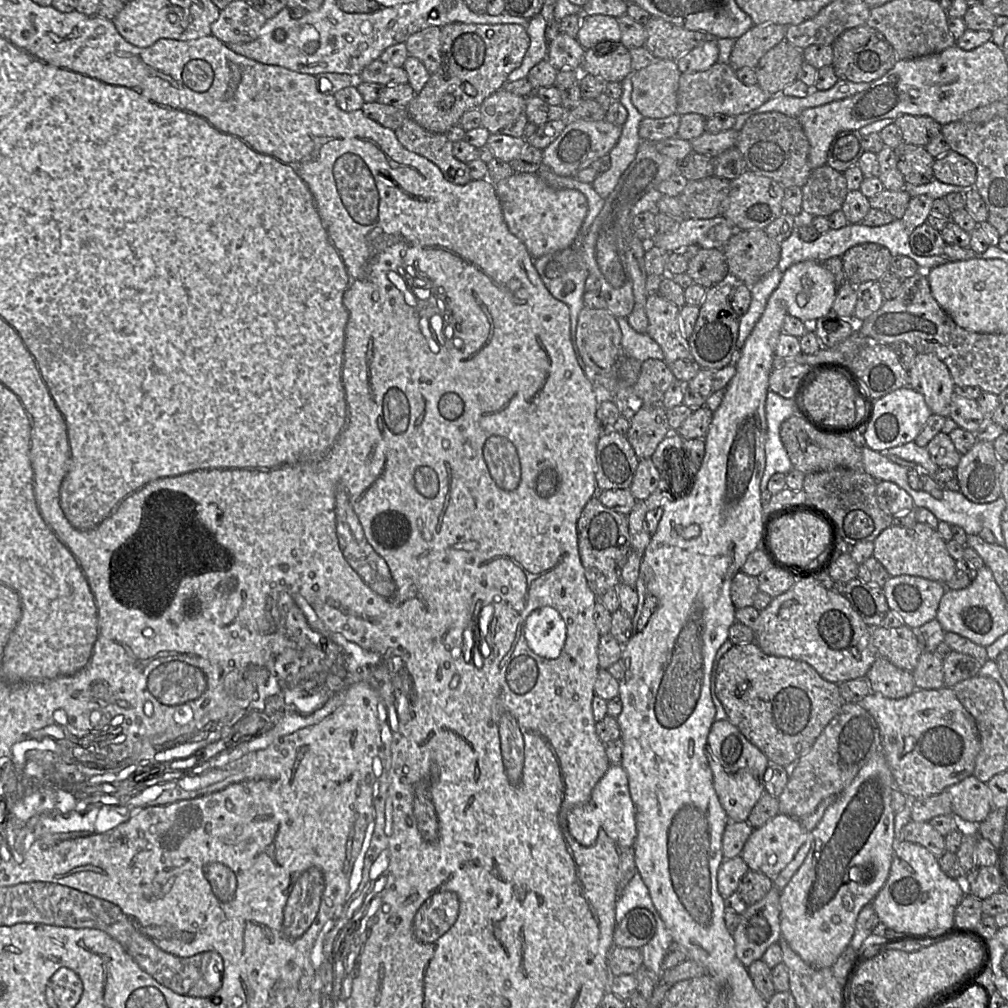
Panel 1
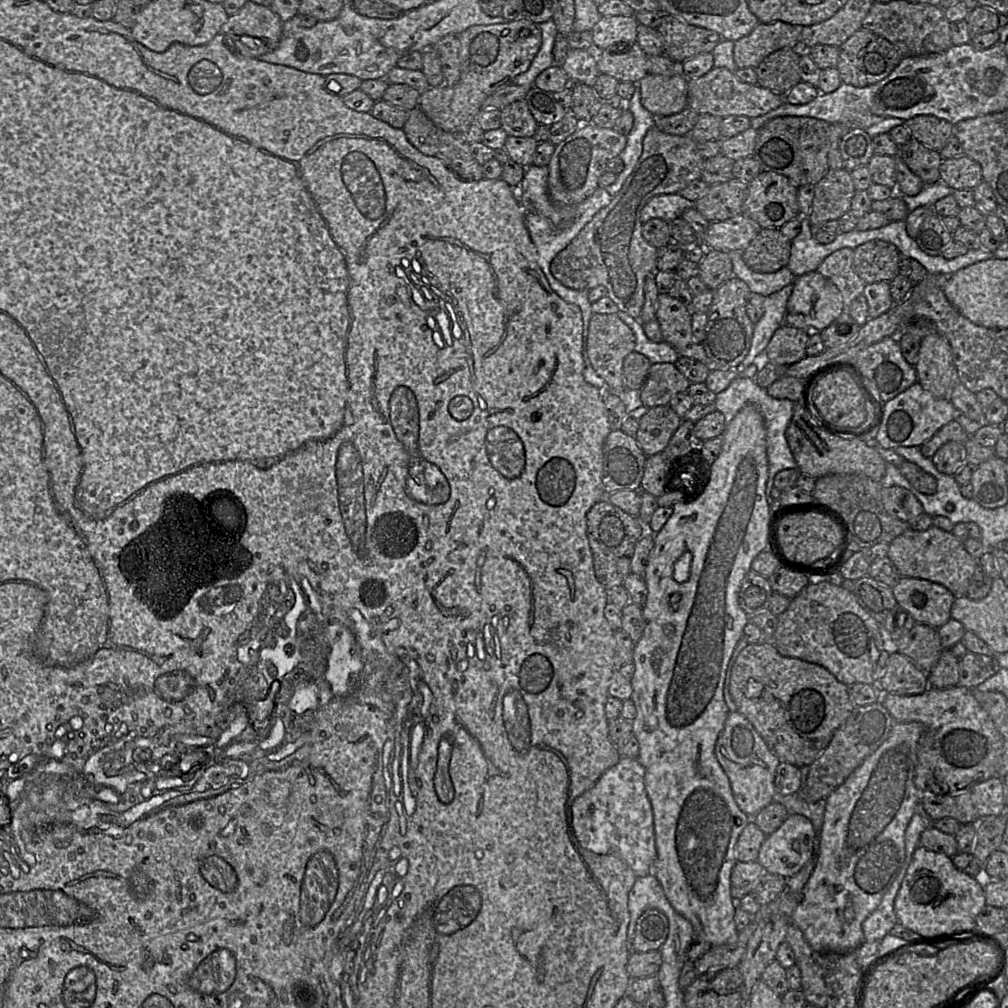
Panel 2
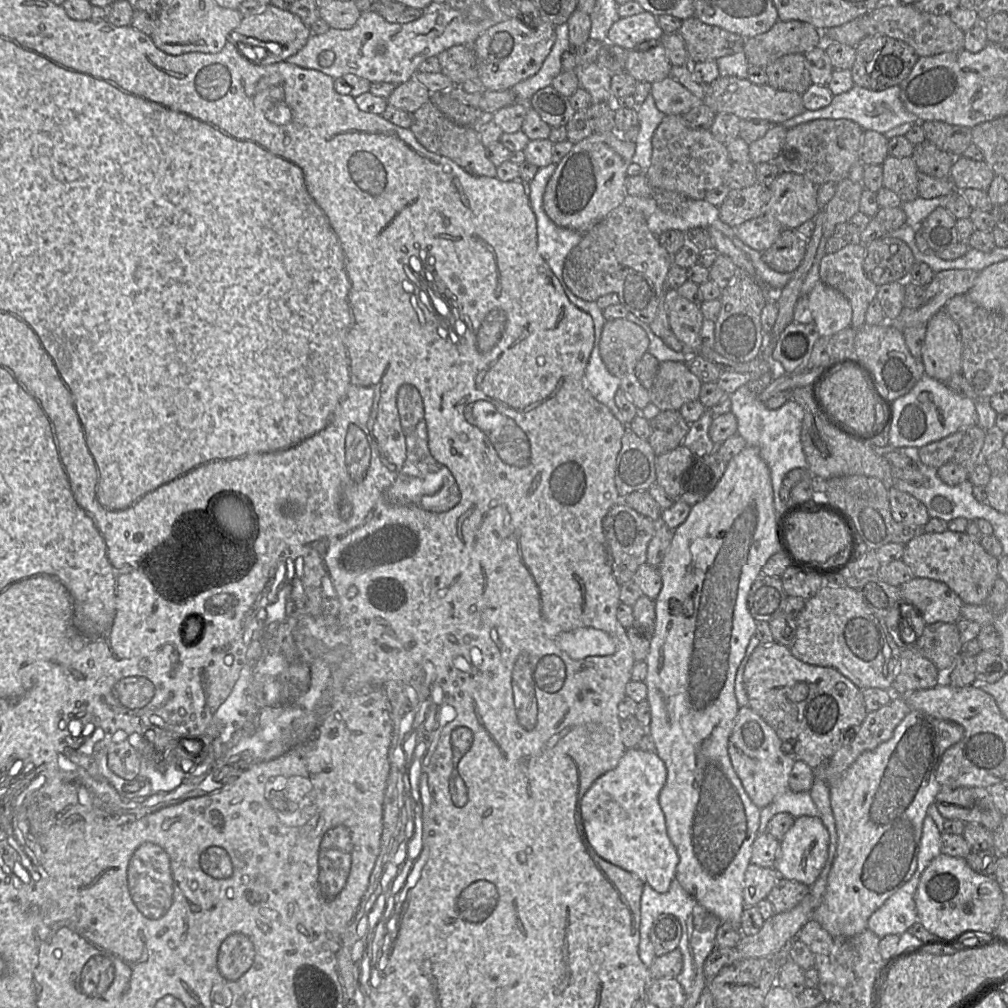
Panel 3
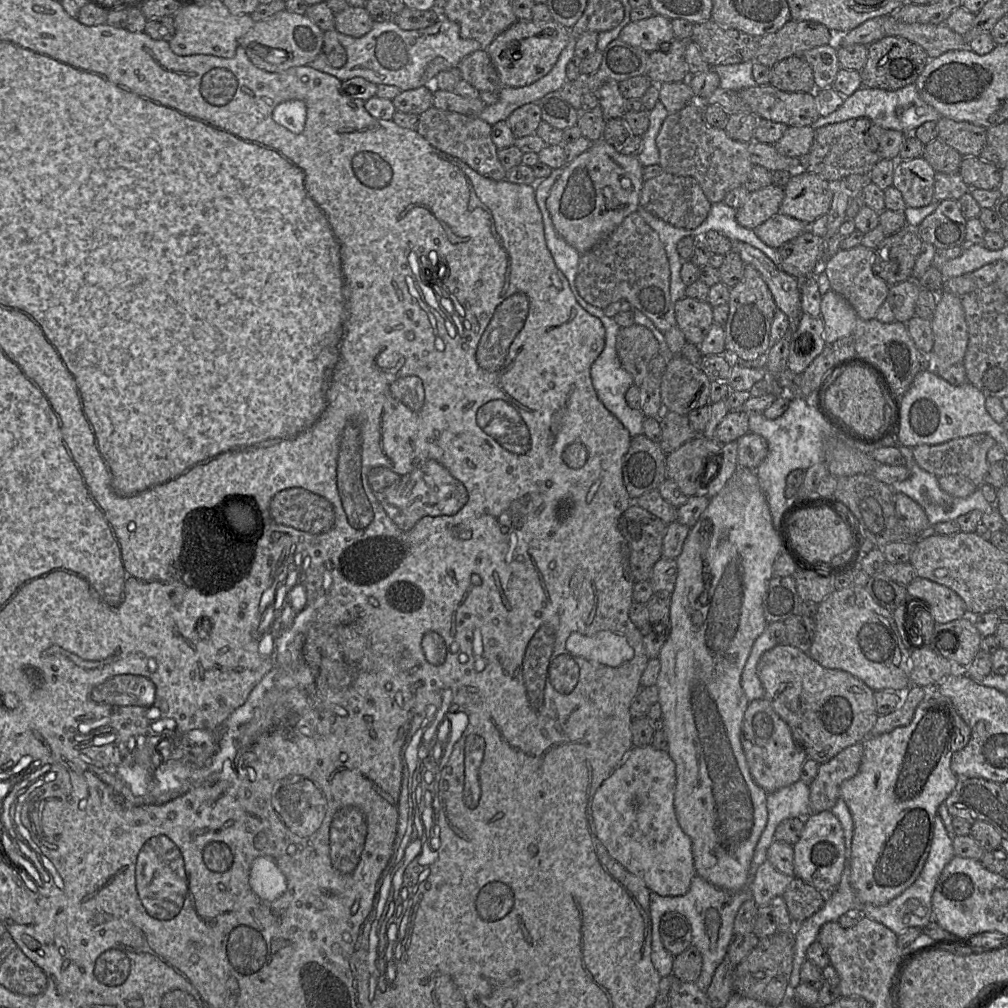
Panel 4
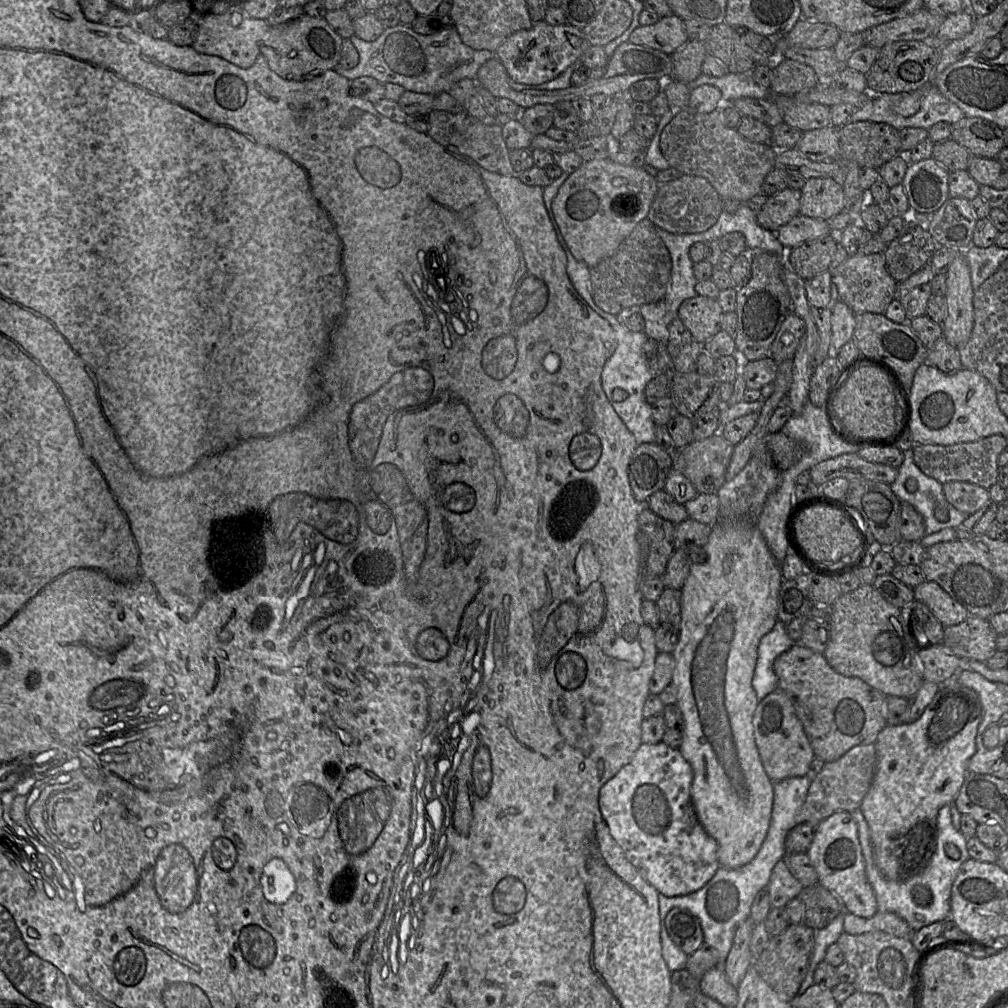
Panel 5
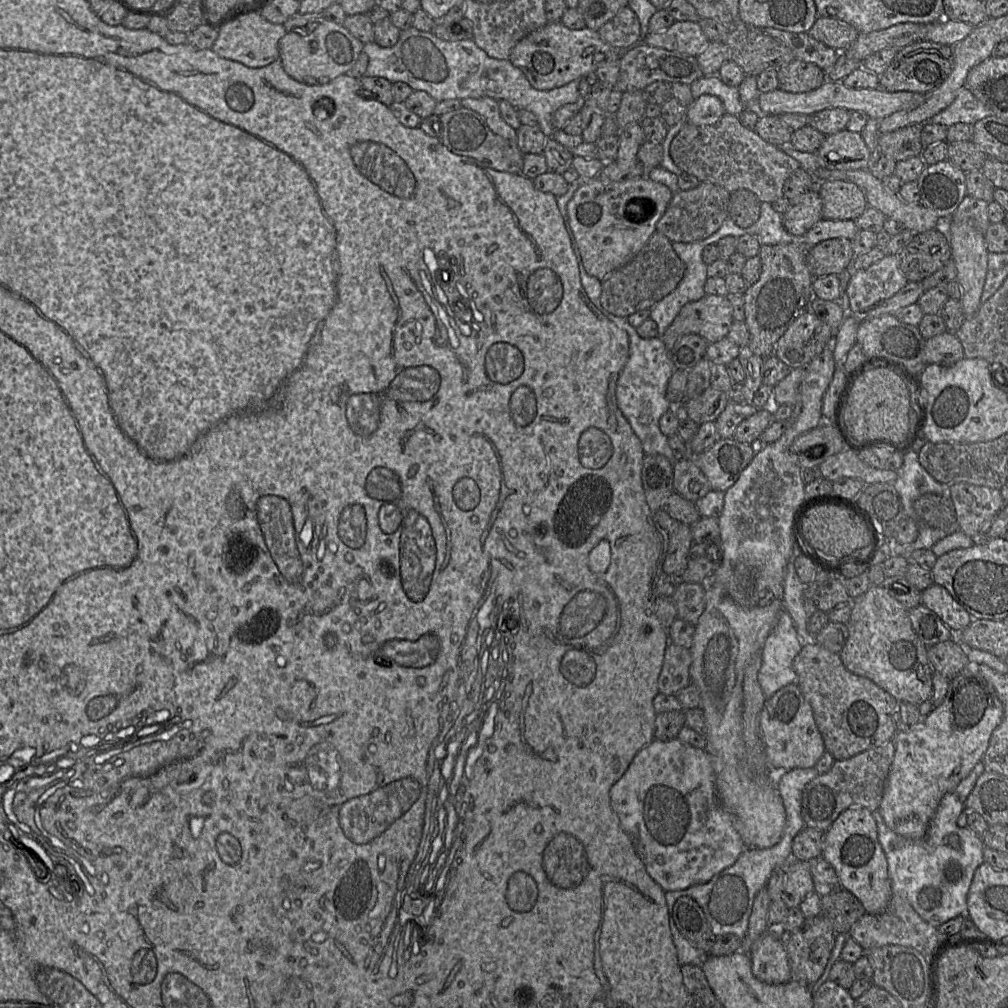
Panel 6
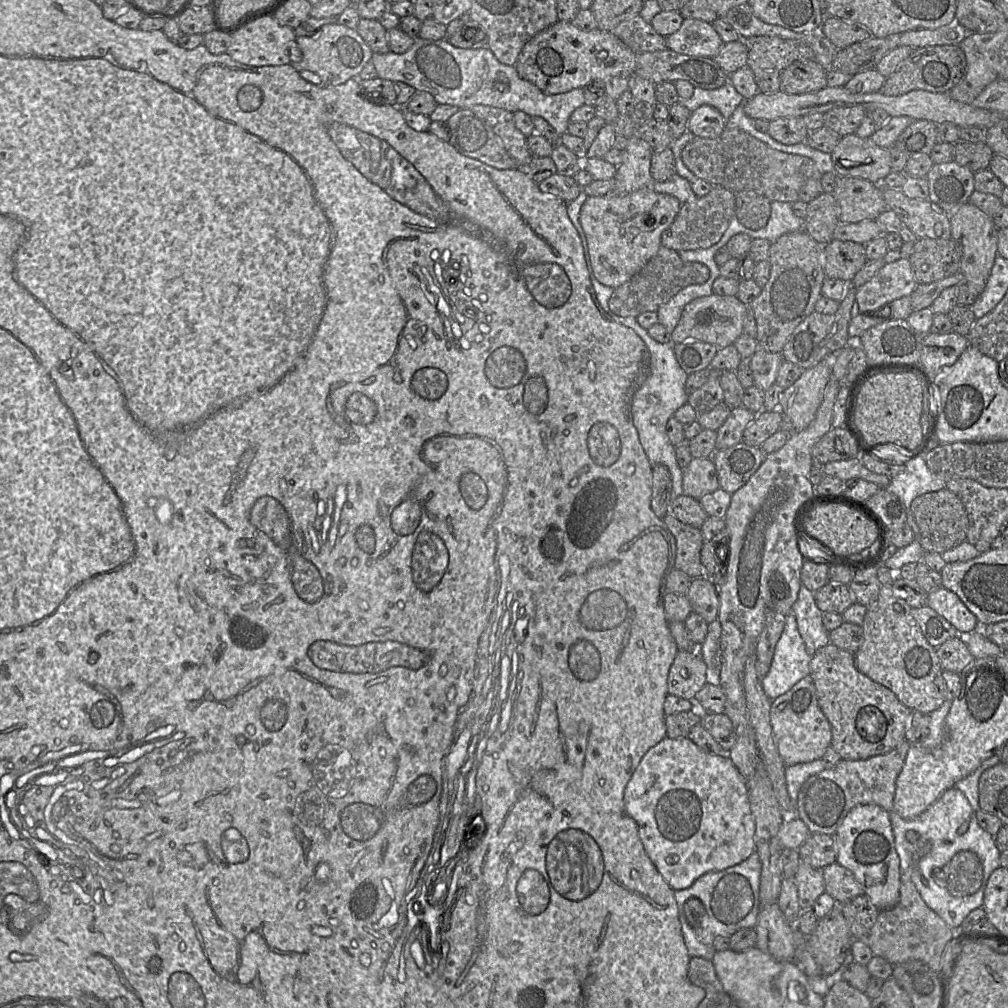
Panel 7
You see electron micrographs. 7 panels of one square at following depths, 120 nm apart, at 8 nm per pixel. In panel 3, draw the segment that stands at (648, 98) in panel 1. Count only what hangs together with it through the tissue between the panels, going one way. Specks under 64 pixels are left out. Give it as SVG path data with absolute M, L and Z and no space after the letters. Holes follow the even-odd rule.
M671 76L652 83L651 94L665 115L682 115L698 102L690 90Z

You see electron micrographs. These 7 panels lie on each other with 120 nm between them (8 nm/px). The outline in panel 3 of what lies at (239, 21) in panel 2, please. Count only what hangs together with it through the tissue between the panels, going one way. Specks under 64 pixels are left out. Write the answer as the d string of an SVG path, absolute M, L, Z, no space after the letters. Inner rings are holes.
M271 4L268 5L268 7L260 14L243 16L243 19L240 25L235 29L235 31L243 36L246 36L248 38L255 38L262 42L262 44L259 45L259 44L247 41L243 45L244 46L243 50L251 50L251 47L248 46L248 44L257 45L265 49L262 51L267 51L274 47L274 52L276 52L276 48L277 48L277 55L279 55L279 61L274 63L286 61L287 58L296 54L299 50L301 50L305 46L309 36L311 35L310 27L306 26L298 16L296 16L290 11L282 10Z

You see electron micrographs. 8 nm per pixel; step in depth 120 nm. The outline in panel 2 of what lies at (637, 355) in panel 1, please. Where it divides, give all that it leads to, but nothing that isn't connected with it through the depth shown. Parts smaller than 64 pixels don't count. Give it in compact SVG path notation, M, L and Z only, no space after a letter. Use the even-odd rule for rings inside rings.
M619 311L618 317L628 325L636 337L635 352L645 355L651 364L654 363L675 363L679 359L676 350L666 342L652 342L643 330L643 325L638 319L634 319L629 314Z

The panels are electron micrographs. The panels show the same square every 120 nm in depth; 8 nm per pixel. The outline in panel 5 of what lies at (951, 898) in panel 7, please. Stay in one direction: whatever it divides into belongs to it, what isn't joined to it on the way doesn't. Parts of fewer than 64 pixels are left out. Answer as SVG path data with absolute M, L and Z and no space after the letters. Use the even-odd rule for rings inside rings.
M950 805L941 807L937 815L937 844L927 866L917 875L908 880L898 882L885 878L877 868L871 844L867 822L860 810L850 812L858 829L858 838L865 860L866 877L871 885L878 907L878 912L894 912L902 917L909 926L918 931L920 928L937 921L950 918L950 896L952 885L958 875L961 865L970 859L967 850L967 838L952 825ZM952 843L960 850L960 858L951 859L945 853L945 845Z

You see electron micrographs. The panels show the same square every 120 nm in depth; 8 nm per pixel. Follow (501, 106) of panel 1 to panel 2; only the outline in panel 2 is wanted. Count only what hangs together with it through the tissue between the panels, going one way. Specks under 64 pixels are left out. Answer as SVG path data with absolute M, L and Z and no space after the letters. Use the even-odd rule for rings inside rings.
M525 100L515 101L501 111L501 129L509 136L533 137L539 123L535 120Z

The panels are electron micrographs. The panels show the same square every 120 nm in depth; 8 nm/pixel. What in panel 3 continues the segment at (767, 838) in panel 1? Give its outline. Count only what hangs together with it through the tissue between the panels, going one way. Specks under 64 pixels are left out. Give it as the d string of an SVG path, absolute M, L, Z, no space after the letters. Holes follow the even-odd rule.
M801 816L795 818L793 825L780 841L774 869L781 878L796 880L811 886L817 880L826 863L828 847L829 834L820 817Z

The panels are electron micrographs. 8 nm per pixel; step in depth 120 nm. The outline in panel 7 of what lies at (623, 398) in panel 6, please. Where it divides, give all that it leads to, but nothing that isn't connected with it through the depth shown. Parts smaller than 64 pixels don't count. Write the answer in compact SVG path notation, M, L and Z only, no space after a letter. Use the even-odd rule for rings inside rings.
M593 272L590 273L590 279L595 290L596 297L602 308L615 322L634 330L647 346L650 360L650 373L632 398L632 420L637 429L640 443L652 468L654 465L664 465L670 472L672 480L672 497L680 496L683 494L683 474L676 459L675 446L670 442L667 436L666 424L674 415L676 410L687 403L688 395L685 391L685 382L688 375L678 364L672 344L658 343L649 335L646 329L639 325L635 317L621 317L613 314L608 307L608 301L614 289L599 282L595 278Z

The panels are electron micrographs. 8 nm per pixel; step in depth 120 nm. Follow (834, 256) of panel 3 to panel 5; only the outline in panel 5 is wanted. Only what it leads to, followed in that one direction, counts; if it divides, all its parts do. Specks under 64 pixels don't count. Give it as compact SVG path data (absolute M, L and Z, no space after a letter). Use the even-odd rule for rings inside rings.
M852 253L835 269L829 271L832 283L837 287L839 299L855 314L884 314L889 303L897 297L898 282L887 272L883 253L868 255Z

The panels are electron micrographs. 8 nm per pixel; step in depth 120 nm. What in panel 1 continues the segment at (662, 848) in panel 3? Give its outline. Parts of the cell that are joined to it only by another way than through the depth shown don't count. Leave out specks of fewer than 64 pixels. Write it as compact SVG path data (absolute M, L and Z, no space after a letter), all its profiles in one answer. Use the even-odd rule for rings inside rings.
M621 765L610 766L593 788L589 801L573 808L567 815L567 821L572 837L585 847L592 846L596 842L600 829L607 833L617 847L633 847L637 834L635 807L624 768Z

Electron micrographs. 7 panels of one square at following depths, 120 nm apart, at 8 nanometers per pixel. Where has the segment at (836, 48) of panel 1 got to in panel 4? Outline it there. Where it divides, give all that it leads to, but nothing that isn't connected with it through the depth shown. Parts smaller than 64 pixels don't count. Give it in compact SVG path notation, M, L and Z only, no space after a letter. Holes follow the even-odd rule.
M887 36L867 46L868 55L860 70L862 86L894 91L914 84L930 60L918 44L903 37Z

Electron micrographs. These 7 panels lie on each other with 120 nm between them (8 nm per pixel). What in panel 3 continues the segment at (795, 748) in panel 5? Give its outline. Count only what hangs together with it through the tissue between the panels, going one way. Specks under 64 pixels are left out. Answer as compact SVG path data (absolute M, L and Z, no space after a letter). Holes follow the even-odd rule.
M750 707L739 708L729 737L728 754L732 767L752 803L763 808L788 790L795 759L783 748L775 731Z

